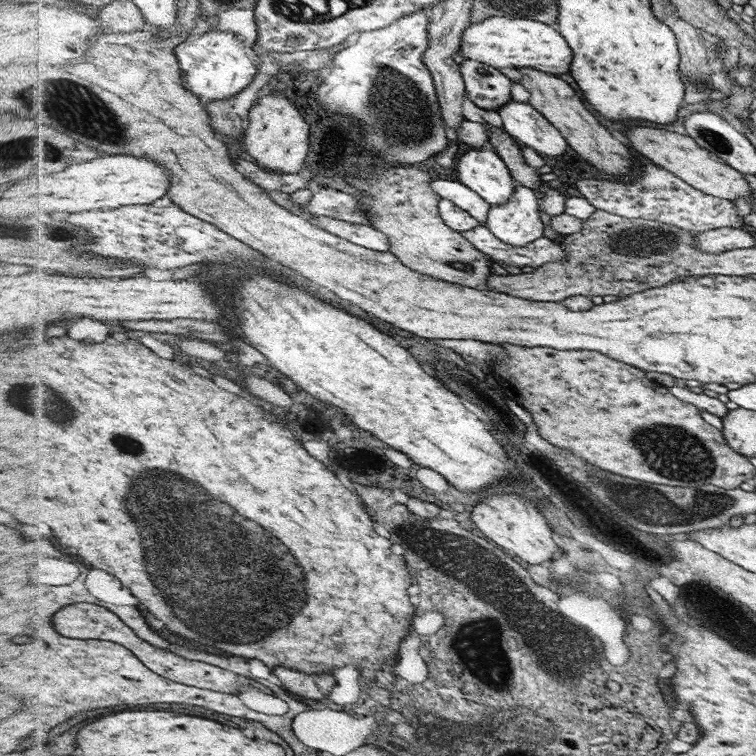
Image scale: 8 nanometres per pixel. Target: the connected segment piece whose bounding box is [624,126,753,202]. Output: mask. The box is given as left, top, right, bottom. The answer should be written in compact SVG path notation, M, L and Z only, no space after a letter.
M634 126L634 128L630 127L630 130L624 132L624 134L628 136L628 138L626 138L627 142L631 144L631 147L634 148L636 152L638 151L640 155L651 160L654 165L661 166L662 169L668 169L670 173L688 182L693 188L700 189L701 192L717 196L724 200L736 201L738 198L750 198L749 200L751 202L753 191L752 188L750 188L750 184L745 180L745 176L737 172L733 166L726 164L720 157L715 156L712 152L709 152L709 150L701 148L693 137L668 130L658 130L658 128L654 127L640 128L640 126L638 126L638 128L636 128L636 126Z

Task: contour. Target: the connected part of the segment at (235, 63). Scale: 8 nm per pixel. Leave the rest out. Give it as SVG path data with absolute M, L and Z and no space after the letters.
M214 30L202 37L190 38L177 47L177 55L181 60L185 76L185 84L199 97L216 100L232 100L240 92L244 92L256 80L259 68L250 60L244 50L244 42L238 40L235 31Z

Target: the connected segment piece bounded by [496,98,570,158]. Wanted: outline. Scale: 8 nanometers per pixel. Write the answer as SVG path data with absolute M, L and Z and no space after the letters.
M510 98L508 104L496 110L502 118L504 130L538 155L562 156L570 149L565 136L531 104Z

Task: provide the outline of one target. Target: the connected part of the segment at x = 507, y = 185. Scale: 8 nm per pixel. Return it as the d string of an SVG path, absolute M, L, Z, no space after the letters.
M489 145L472 148L458 158L458 179L491 207L503 206L513 198L517 186L506 166Z

